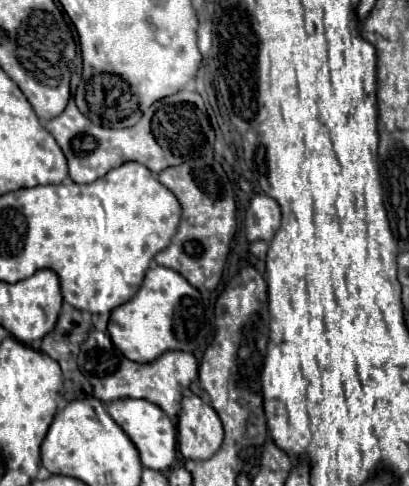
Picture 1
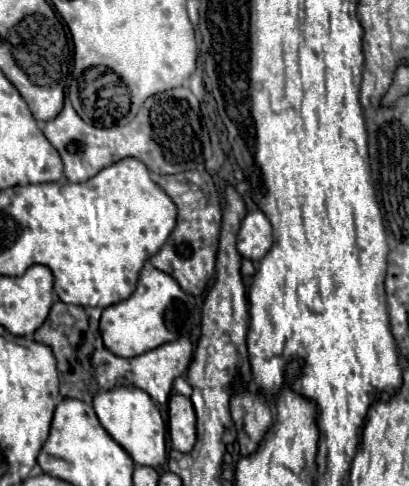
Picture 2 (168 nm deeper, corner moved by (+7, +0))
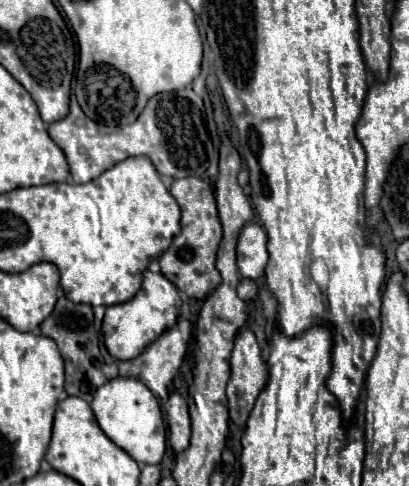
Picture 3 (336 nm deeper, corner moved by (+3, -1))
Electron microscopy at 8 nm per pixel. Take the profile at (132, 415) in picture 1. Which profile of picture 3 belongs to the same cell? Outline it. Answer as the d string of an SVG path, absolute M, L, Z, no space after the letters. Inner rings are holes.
M118 376L102 384L90 402L104 434L138 464L158 464L166 450L166 426L156 396L136 378Z

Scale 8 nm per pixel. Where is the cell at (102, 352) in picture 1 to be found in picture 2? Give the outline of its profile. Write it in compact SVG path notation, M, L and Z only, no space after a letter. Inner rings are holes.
M178 339L178 341L172 341L172 343L164 343L164 345L160 345L152 351L146 351L138 357L132 357L132 365L130 365L128 359L114 355L106 347L104 349L94 349L94 353L90 355L90 363L92 363L92 369L94 369L94 379L96 379L100 389L110 391L112 387L138 387L138 389L146 391L160 405L168 403L174 379L180 377L182 373L186 373L190 361L192 361L192 345L190 345L188 339Z

